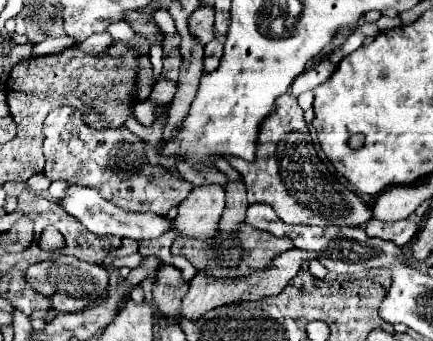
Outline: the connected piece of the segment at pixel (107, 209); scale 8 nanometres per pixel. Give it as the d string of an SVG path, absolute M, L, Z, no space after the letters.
M70 186L64 200L60 200L60 206L74 216L78 222L82 222L90 232L100 236L118 236L118 238L132 238L132 240L146 240L146 238L158 238L162 236L172 220L166 220L164 216L150 214L150 212L128 212L112 202L106 202L98 190L86 190L80 186Z

